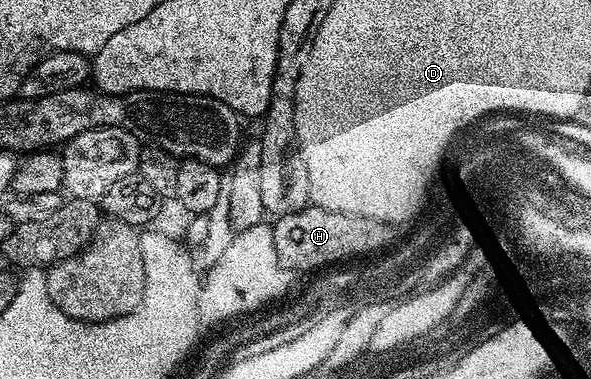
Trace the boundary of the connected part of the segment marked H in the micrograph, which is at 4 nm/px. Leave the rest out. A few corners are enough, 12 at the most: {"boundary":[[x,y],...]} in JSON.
{"boundary":[[313,206],[279,216],[279,262],[304,272],[389,249],[393,224]]}

